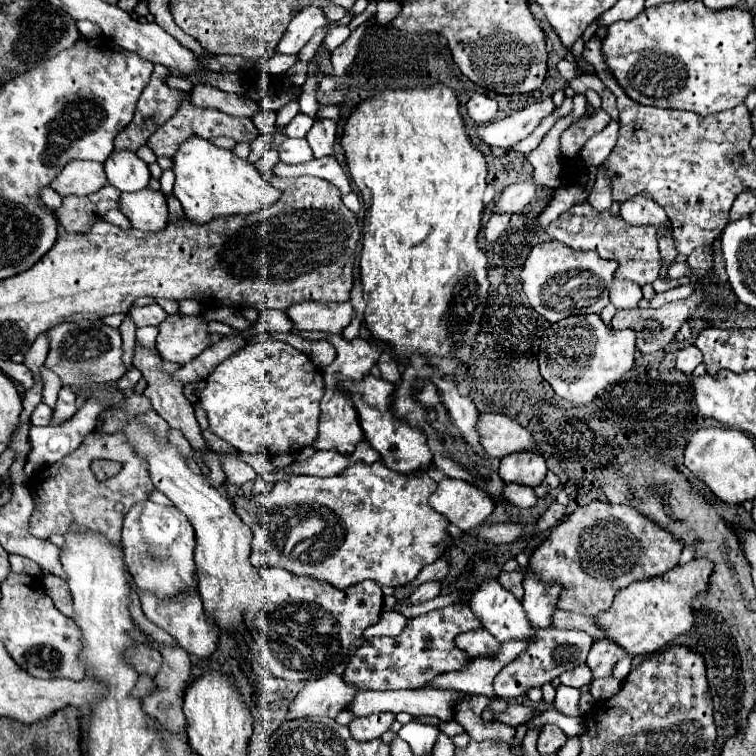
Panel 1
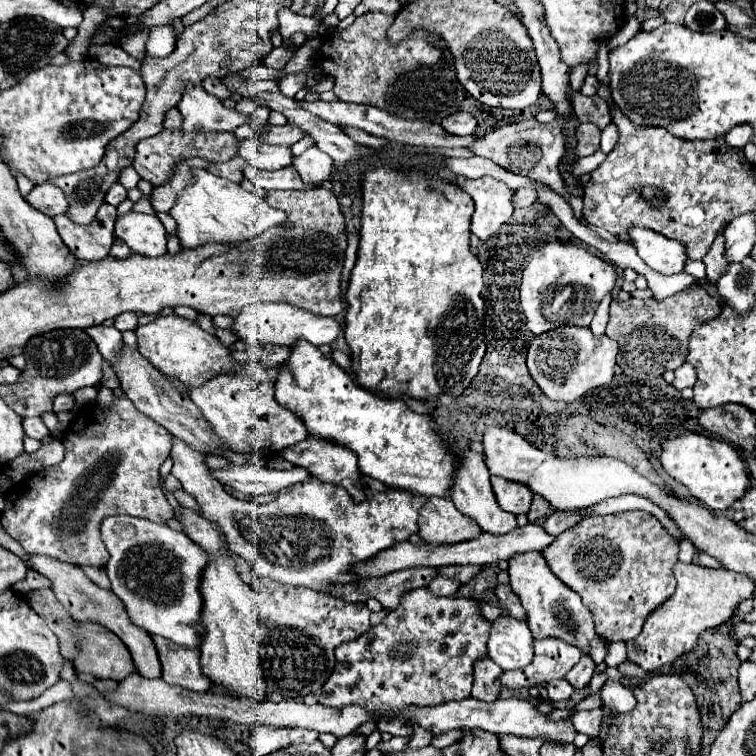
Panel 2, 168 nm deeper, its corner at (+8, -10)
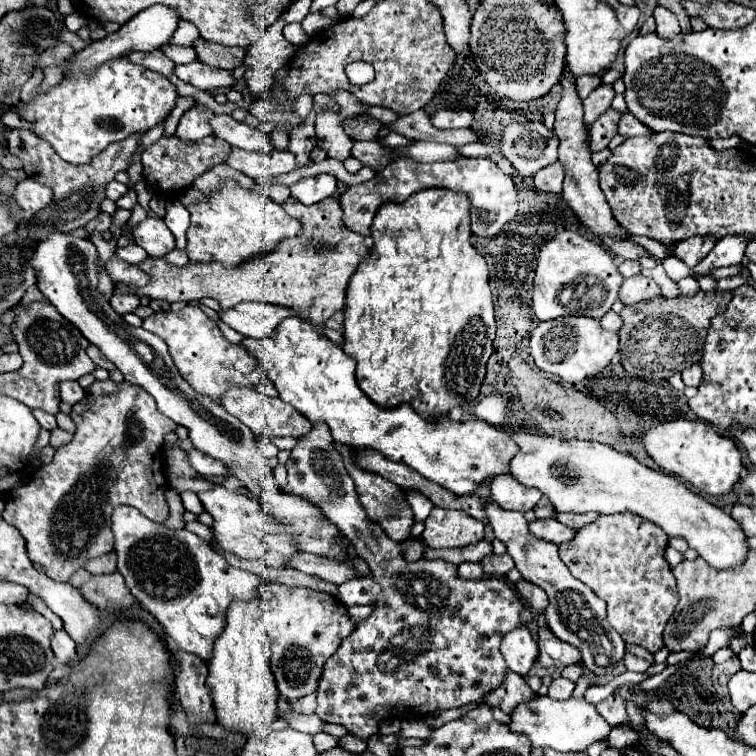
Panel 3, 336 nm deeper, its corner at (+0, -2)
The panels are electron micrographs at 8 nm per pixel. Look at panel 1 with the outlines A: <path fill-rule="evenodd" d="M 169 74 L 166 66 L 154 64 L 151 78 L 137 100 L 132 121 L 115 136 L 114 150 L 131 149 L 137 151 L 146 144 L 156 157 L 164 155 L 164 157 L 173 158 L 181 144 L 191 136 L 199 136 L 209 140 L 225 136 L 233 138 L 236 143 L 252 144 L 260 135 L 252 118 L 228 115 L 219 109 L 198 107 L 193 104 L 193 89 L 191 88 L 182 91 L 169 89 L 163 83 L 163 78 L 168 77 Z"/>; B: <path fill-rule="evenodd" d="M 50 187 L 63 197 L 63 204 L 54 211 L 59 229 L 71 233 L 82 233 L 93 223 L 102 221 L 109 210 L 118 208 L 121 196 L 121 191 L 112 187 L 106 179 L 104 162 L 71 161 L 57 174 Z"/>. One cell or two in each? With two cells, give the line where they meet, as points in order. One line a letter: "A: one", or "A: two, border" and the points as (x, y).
A: two, border (181, 91), (176, 111), (147, 139), (146, 143)
B: two, border (109, 185), (106, 184), (95, 192), (88, 194), (67, 195), (63, 198)

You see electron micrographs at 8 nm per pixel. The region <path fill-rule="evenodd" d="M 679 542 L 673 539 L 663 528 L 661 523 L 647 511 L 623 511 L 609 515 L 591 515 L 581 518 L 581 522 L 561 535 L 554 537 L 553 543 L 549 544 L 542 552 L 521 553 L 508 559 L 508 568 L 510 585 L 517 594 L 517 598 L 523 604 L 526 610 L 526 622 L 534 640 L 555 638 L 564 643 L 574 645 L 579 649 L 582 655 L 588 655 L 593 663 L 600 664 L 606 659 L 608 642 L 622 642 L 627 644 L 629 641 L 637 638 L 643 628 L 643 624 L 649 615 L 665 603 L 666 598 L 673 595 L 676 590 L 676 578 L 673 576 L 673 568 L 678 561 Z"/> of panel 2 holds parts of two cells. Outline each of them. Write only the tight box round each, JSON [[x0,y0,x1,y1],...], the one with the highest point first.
[[542,510,679,644],[508,552,608,663]]

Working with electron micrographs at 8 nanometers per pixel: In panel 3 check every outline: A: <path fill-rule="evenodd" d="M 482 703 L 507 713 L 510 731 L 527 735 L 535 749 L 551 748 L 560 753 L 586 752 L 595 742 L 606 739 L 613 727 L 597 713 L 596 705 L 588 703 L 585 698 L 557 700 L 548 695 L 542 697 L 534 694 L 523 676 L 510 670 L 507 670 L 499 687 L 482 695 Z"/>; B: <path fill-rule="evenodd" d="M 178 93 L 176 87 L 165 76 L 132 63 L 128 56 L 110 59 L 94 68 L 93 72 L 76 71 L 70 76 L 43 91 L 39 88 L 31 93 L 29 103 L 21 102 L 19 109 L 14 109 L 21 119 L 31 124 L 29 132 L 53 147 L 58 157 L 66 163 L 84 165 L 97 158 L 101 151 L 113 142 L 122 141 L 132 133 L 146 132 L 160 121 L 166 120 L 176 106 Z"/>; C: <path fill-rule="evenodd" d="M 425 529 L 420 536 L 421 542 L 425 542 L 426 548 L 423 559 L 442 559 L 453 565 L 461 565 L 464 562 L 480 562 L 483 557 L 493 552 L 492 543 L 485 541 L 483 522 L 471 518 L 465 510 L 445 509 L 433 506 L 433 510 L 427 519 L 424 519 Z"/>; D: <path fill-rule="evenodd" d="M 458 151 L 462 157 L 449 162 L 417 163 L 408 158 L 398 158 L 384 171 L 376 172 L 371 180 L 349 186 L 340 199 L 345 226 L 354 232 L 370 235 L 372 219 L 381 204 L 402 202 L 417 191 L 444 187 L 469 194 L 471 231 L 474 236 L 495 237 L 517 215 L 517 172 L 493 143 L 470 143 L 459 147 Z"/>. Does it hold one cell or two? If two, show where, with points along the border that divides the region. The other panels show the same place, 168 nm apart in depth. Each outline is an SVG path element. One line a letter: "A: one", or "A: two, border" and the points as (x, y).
A: two, border (534, 695), (523, 702), (519, 702), (507, 713)
B: one
C: two, border (482, 539), (458, 547), (438, 549), (431, 546), (428, 547)
D: two, border (462, 156), (489, 158), (516, 183)

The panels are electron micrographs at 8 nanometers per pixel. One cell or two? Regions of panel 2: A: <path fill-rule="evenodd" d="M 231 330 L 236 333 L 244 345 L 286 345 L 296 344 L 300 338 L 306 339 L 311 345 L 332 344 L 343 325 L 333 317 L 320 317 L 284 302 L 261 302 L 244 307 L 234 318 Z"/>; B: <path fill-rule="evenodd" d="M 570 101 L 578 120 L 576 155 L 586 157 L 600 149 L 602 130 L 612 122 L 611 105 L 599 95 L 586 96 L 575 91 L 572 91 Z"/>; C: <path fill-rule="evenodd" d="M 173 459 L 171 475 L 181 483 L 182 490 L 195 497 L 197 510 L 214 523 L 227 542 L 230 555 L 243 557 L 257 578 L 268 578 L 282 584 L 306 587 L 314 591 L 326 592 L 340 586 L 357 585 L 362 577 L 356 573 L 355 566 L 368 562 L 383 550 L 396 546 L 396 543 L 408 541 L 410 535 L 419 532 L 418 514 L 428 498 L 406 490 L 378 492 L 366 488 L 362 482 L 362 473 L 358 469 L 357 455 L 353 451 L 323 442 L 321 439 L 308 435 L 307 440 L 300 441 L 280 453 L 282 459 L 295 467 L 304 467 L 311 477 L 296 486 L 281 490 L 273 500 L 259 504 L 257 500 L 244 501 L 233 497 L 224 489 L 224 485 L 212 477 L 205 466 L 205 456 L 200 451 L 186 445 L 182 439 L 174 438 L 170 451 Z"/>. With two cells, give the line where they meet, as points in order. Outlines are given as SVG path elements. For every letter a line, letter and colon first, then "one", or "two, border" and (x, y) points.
A: one
B: two, border (578, 124), (581, 122), (592, 122), (601, 130)
C: two, border (311, 476), (342, 486), (354, 501), (365, 498), (366, 488)

